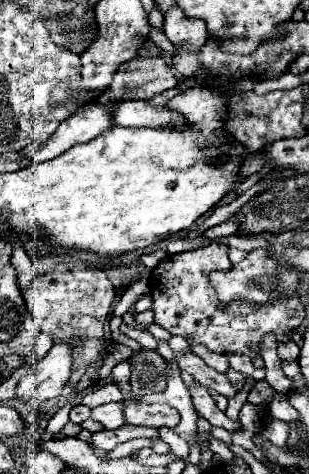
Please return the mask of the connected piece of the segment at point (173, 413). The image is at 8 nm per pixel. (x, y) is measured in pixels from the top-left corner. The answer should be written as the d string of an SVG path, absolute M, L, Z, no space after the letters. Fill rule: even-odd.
M130 396L122 400L124 406L124 420L126 424L138 424L138 426L170 426L174 428L180 422L178 410L174 410L168 404L142 404L138 398Z

